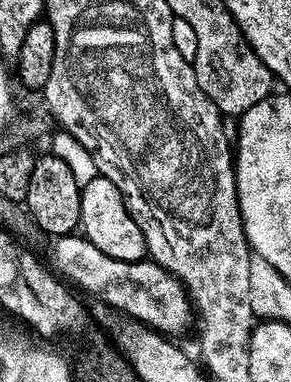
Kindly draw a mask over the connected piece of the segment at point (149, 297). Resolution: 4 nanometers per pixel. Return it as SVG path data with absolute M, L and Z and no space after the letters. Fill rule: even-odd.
M75 233L54 236L49 243L48 266L64 282L71 284L74 288L79 287L91 295L94 298L94 302L111 306L111 308L117 309L120 313L124 313L124 315L136 319L136 321L140 321L169 337L178 337L177 335L186 329L189 323L189 305L183 299L182 285L177 278L167 273L165 268L151 262L151 259L125 262L122 259L111 258L110 255L103 253L89 239Z

